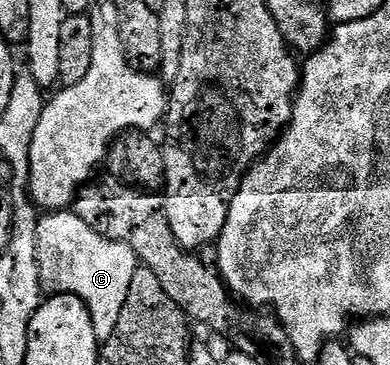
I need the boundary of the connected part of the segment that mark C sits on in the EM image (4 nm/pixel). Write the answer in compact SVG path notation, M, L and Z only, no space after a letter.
M45 212L37 219L35 252L42 291L46 295L70 294L78 297L90 313L95 336L105 343L119 321L131 280L139 267L135 252L126 242L112 242L95 232L76 212Z

